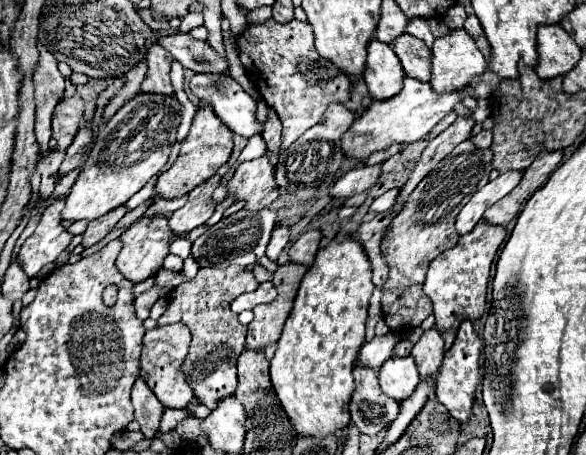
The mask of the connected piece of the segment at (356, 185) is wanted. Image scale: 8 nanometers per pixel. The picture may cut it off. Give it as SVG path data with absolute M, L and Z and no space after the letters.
M359 166L349 170L345 176L341 176L335 186L331 188L333 198L351 198L355 194L367 192L379 178L381 166Z

